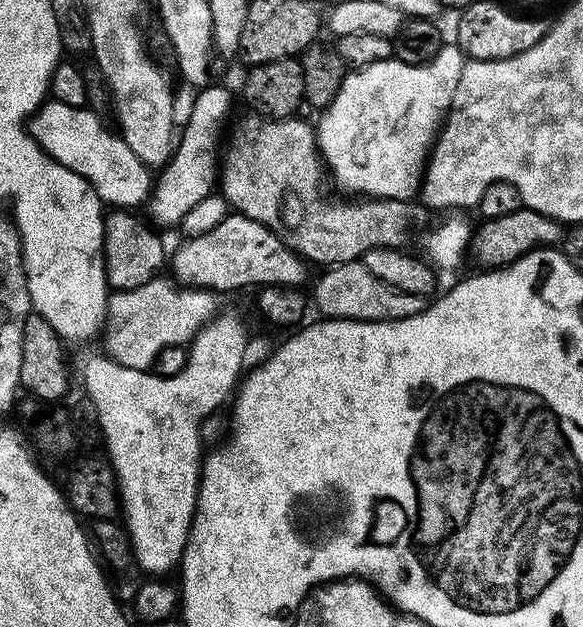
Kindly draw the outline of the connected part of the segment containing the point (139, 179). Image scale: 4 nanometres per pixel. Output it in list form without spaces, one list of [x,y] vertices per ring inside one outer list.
[[[47,101],[31,116],[29,130],[46,155],[81,176],[104,204],[115,209],[138,208],[138,203],[148,202],[153,186],[152,172],[129,149],[127,142],[99,119],[102,118],[87,107]]]

